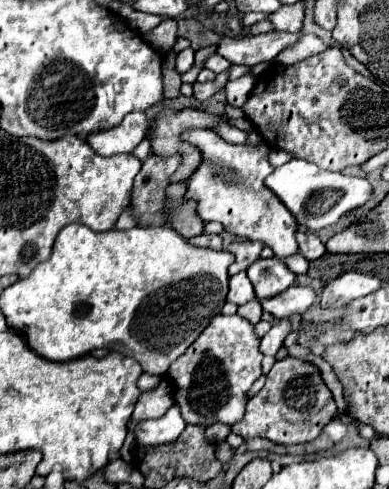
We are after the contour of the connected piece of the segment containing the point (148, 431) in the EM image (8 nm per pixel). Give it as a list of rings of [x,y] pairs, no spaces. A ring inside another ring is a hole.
[[[173,405],[163,417],[159,419],[145,419],[145,421],[129,421],[129,433],[135,435],[139,445],[161,445],[173,443],[185,429],[185,421],[179,413],[179,407]]]

